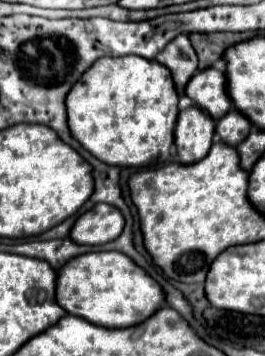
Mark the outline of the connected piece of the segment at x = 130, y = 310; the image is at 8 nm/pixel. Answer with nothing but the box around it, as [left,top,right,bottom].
[57,252,165,328]

